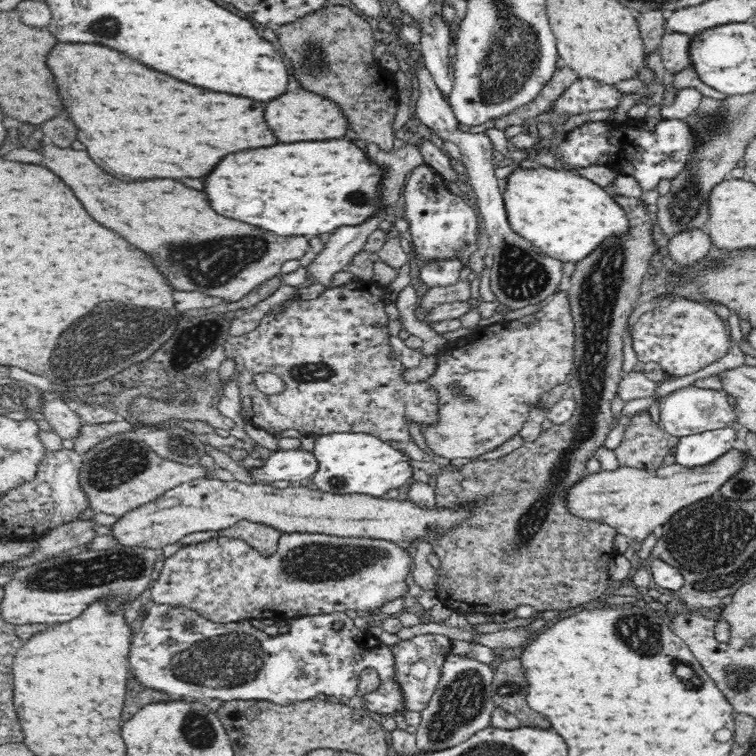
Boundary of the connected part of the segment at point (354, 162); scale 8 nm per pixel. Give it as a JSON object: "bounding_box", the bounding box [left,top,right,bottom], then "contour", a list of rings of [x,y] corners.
{"bounding_box":[204,140,385,236],"contour":[[[346,140],[274,144],[258,150],[242,150],[222,158],[222,162],[218,162],[218,166],[204,178],[204,192],[210,200],[210,208],[214,208],[218,214],[230,212],[224,216],[234,216],[236,220],[260,226],[278,236],[324,234],[336,230],[338,226],[353,227],[383,209],[378,186],[383,181],[384,173],[385,168],[370,164],[366,154],[356,144]]]}

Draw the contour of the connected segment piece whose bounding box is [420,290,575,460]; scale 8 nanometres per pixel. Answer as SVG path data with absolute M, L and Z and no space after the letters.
M558 291L539 312L519 319L476 327L466 336L449 343L436 354L438 368L426 381L439 396L438 420L420 425L425 443L436 456L444 458L471 458L498 448L522 430L532 408L540 405L541 398L554 386L569 380L574 362L574 321L568 294Z

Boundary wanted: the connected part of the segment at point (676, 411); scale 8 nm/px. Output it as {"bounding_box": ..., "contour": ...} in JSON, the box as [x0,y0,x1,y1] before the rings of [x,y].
{"bounding_box":[660,384,737,438],"contour":[[[694,384],[674,390],[660,400],[660,425],[668,434],[678,438],[730,427],[731,422],[737,420],[737,416],[726,395],[722,390],[703,389]]]}

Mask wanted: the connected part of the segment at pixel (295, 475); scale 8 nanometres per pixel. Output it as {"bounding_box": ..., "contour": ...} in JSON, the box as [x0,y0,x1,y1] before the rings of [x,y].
{"bounding_box":[248,449,318,484],"contour":[[[304,449],[280,450],[274,451],[265,462],[250,464],[248,471],[257,483],[269,484],[275,480],[294,483],[313,476],[318,465],[316,457]]]}

